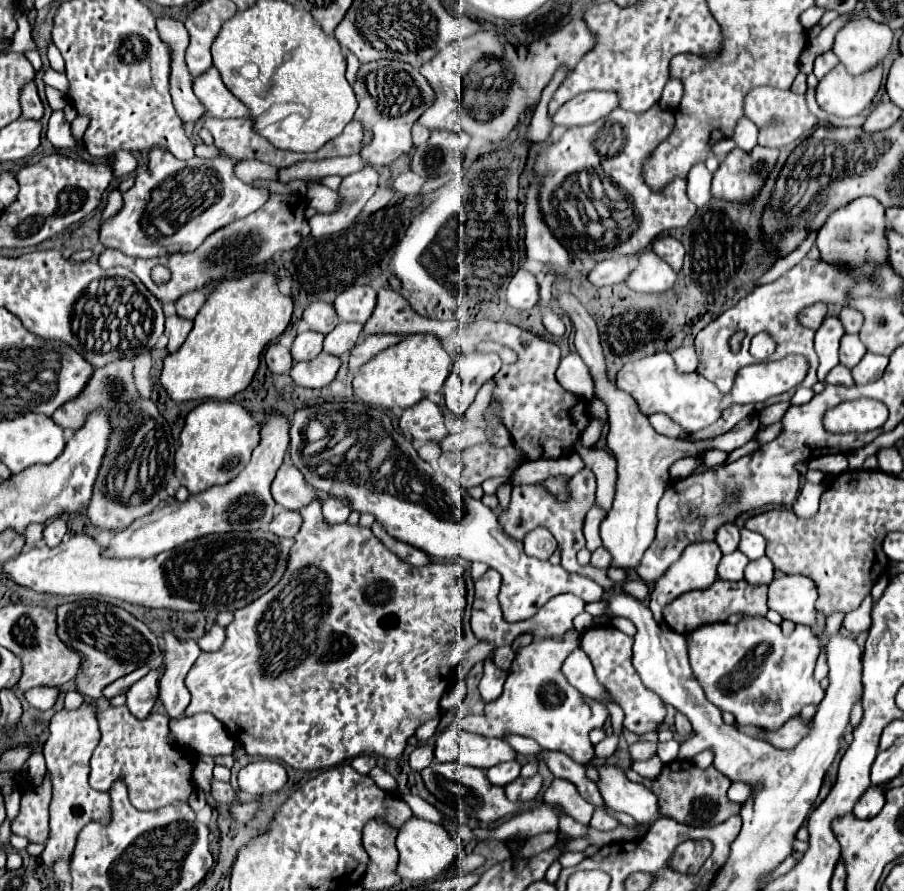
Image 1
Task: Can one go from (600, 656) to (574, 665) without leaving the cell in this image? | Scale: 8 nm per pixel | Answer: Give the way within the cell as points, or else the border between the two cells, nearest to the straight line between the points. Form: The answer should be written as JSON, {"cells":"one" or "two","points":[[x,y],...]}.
{"cells":"two","points":[[580,647],[591,659],[599,682],[611,693],[615,703]]}

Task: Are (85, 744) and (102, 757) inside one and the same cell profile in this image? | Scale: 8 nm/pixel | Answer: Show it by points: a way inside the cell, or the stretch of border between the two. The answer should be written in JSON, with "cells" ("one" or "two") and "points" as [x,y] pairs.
{"cells":"two","points":[[97,715],[100,740],[90,759],[90,776],[88,781],[90,781],[90,785],[95,790],[108,792]]}

